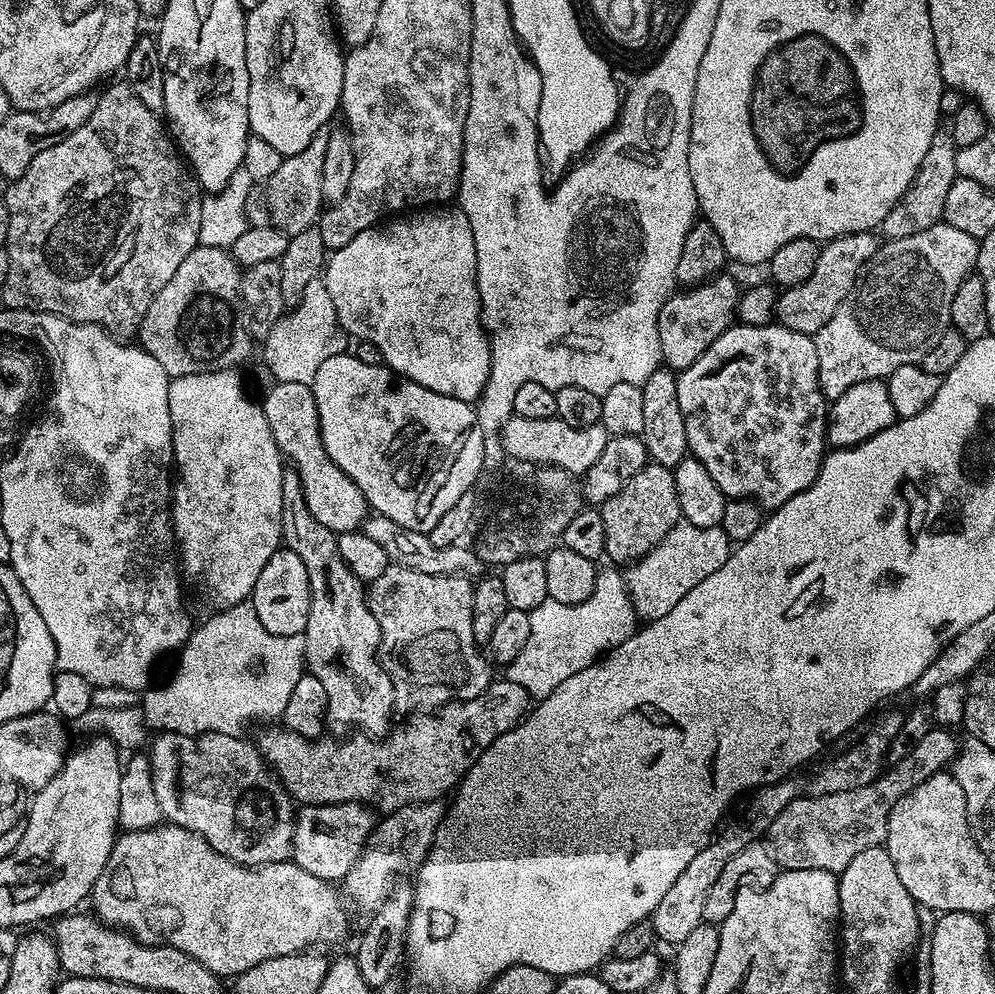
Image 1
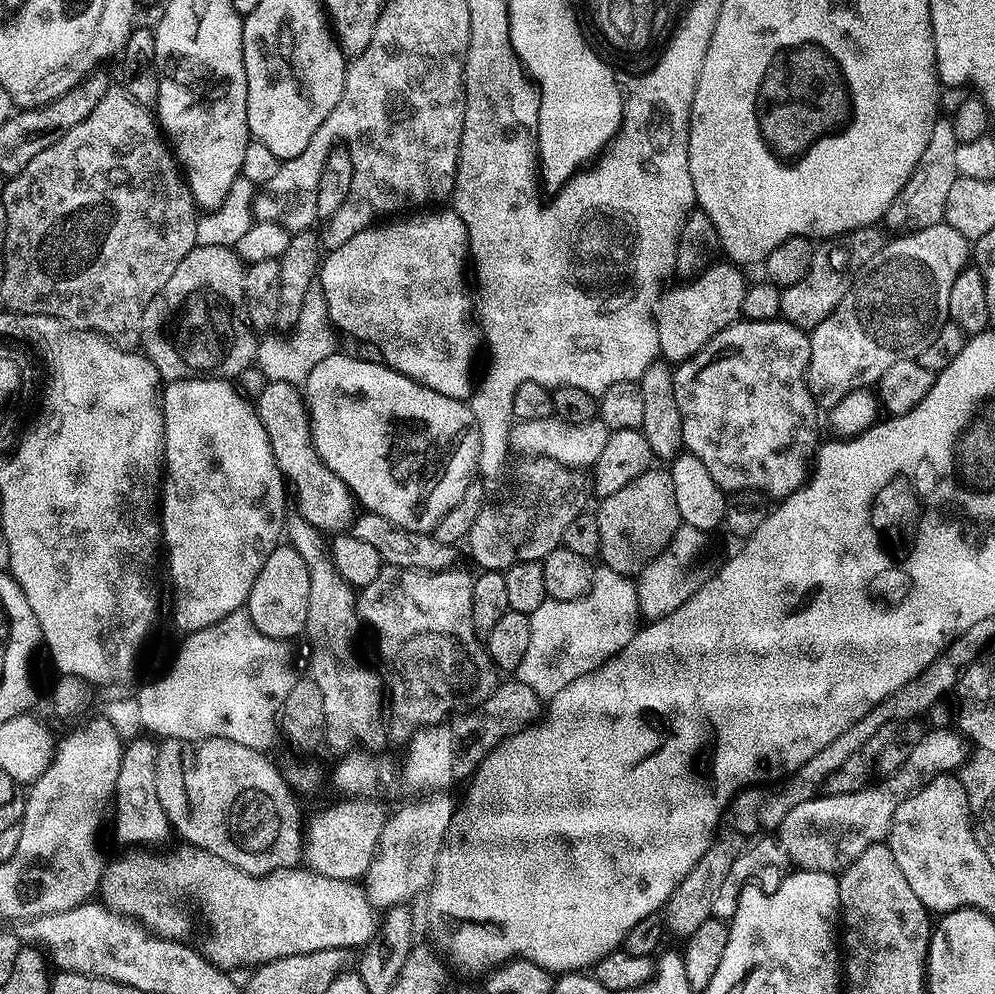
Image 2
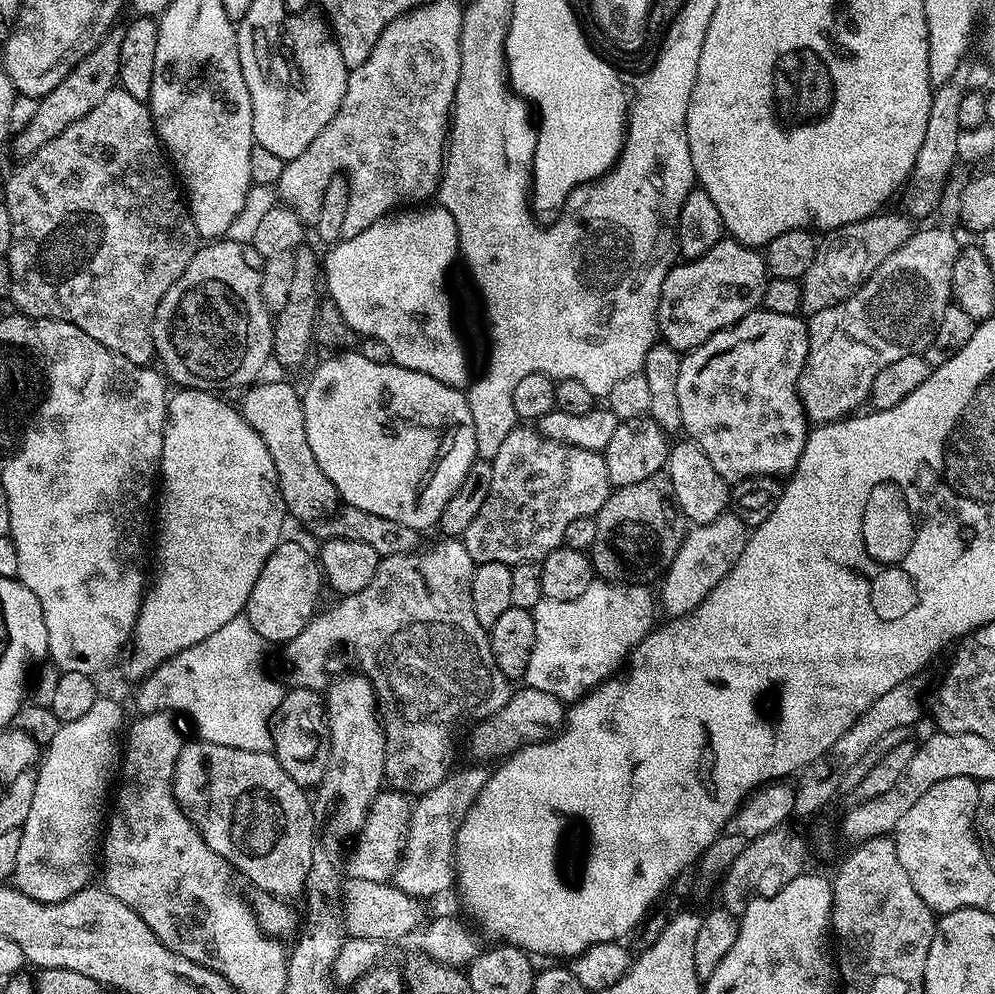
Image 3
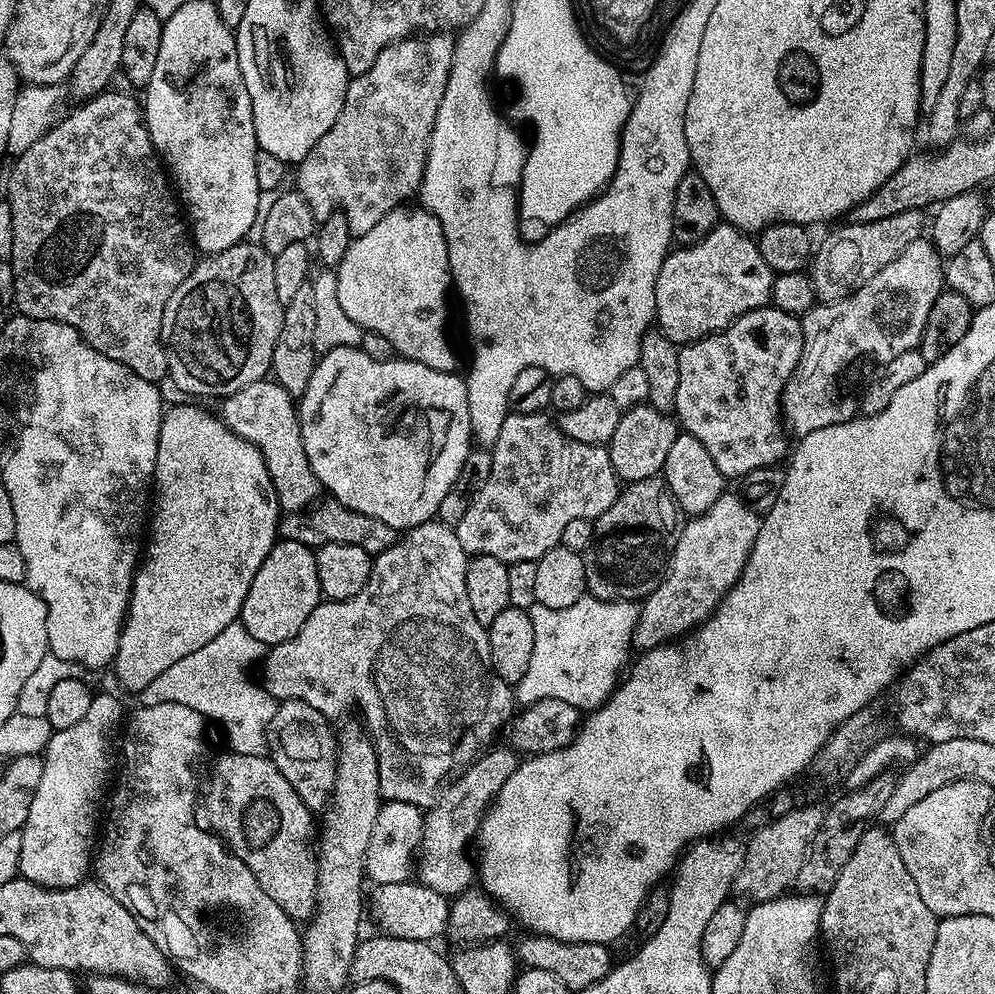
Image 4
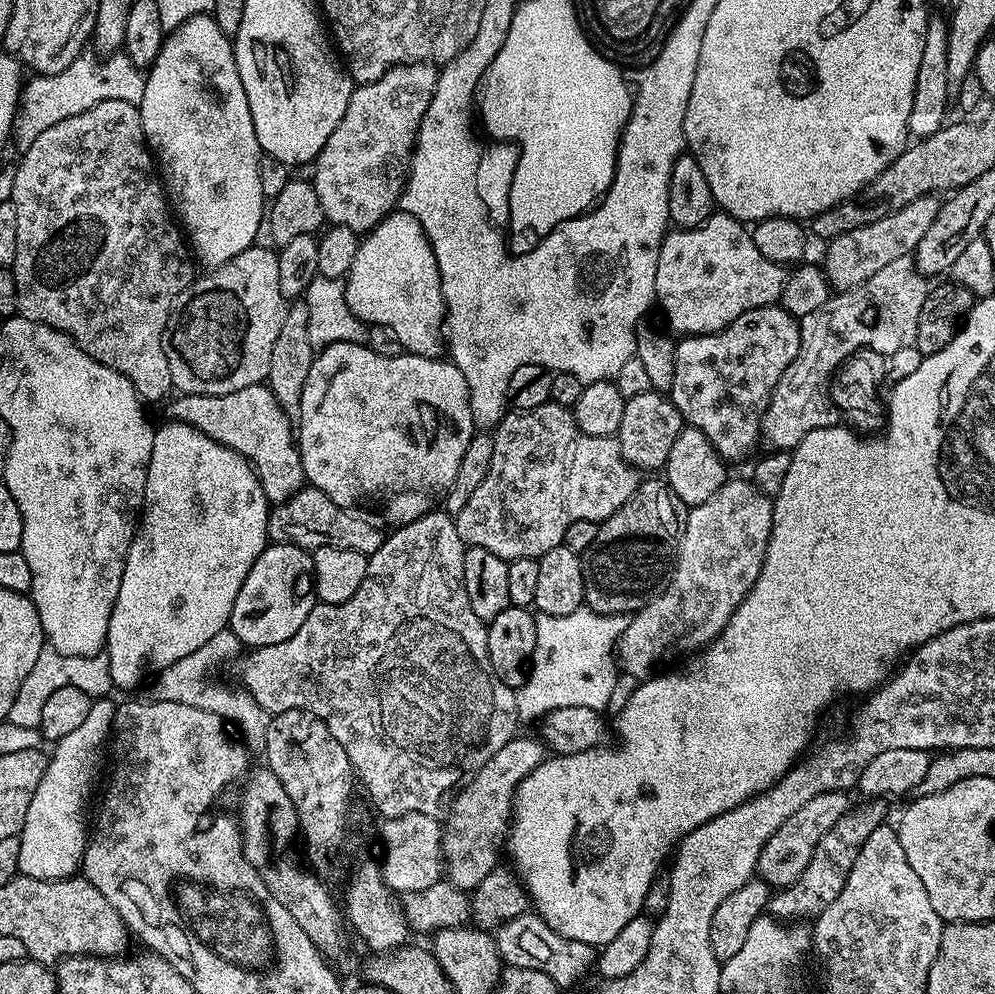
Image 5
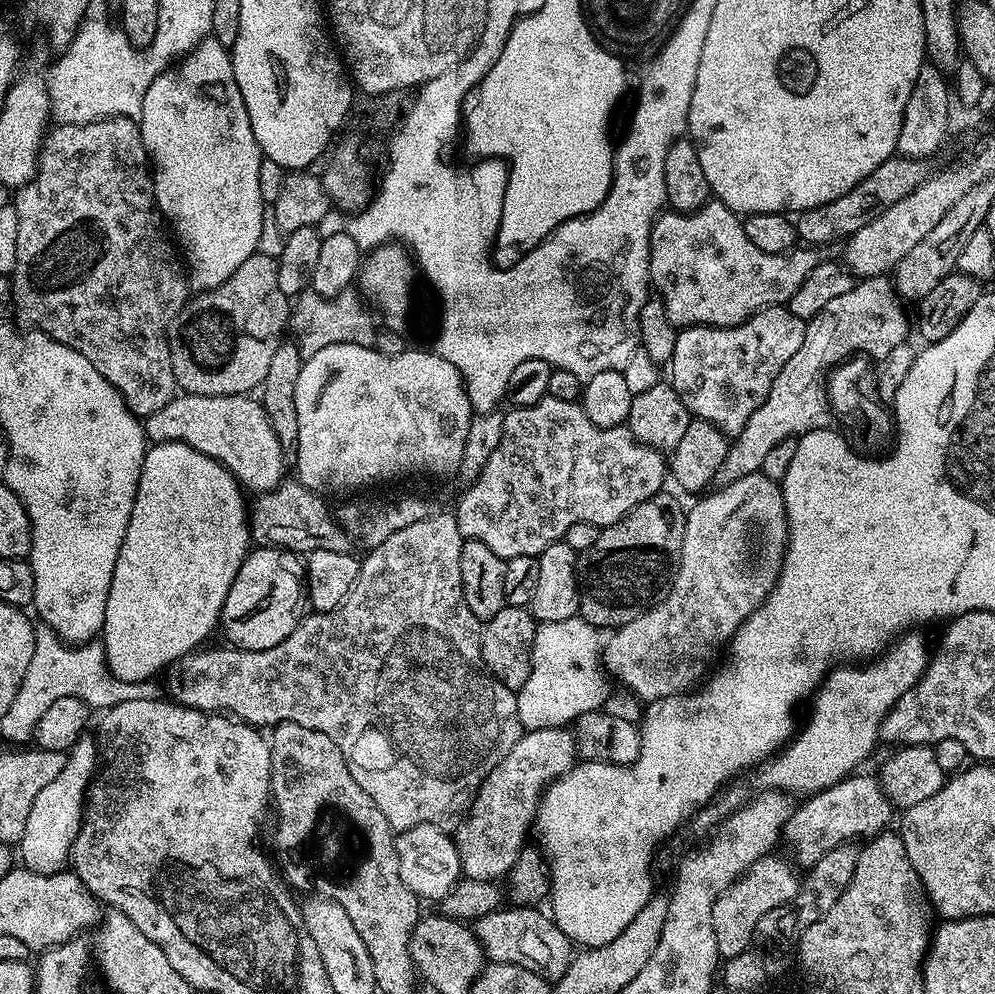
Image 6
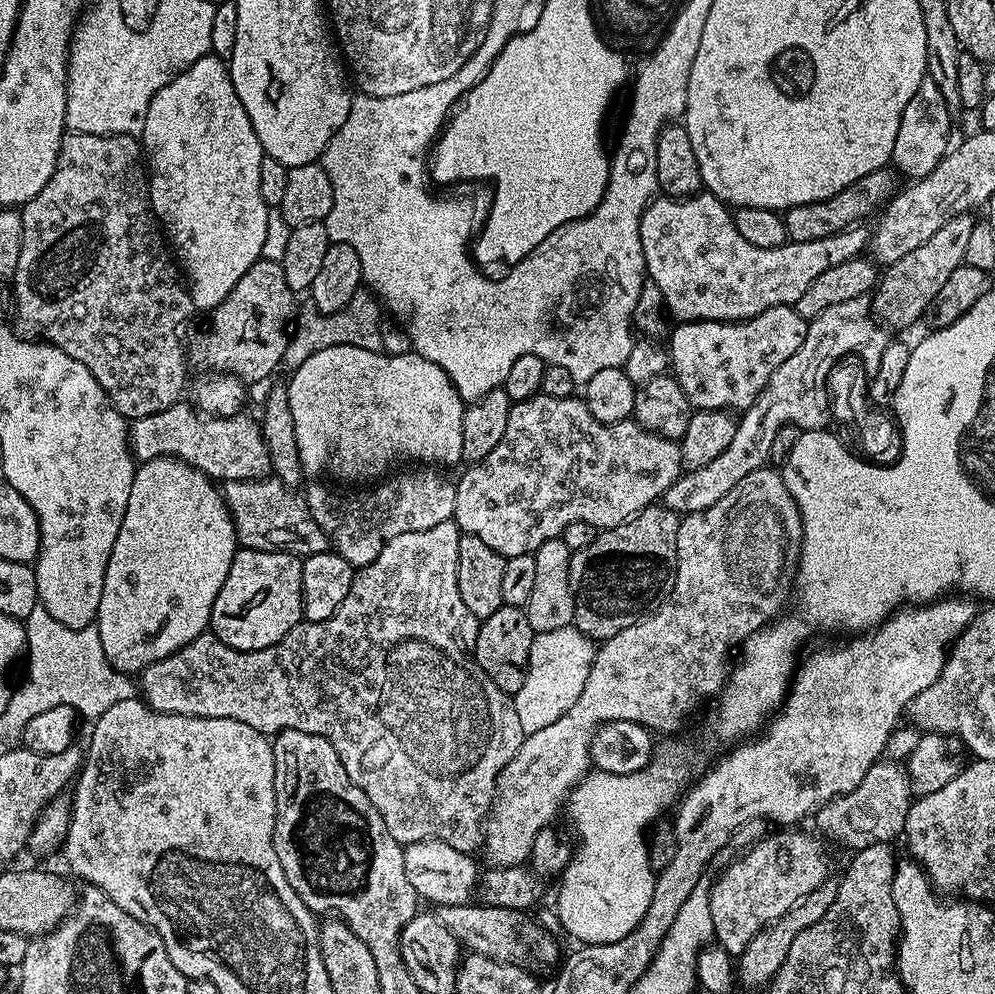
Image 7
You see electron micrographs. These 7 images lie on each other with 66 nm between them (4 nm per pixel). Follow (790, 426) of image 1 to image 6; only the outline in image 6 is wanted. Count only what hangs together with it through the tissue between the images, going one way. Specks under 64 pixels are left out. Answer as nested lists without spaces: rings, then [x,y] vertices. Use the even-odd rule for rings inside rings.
[[[777,306],[764,308],[733,328],[685,328],[677,331],[670,361],[672,388],[693,418],[710,422],[725,436],[735,438],[746,422],[750,422],[750,414],[766,402],[766,394],[770,394],[770,386],[774,386],[774,378],[778,378],[782,366],[786,366],[786,362],[794,358],[798,346],[802,346],[805,327],[806,321],[795,316],[787,306]]]

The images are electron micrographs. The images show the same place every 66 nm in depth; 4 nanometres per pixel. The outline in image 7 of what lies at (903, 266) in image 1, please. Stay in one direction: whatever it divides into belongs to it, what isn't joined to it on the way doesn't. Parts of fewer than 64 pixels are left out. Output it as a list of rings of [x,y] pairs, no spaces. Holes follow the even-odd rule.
[[[868,296],[850,298],[850,302],[838,302],[838,306],[830,306],[822,310],[813,320],[808,321],[806,338],[778,370],[766,382],[762,394],[750,405],[743,409],[737,419],[734,439],[714,462],[706,466],[685,471],[675,484],[664,491],[663,507],[674,510],[678,514],[701,512],[718,498],[730,494],[746,474],[765,467],[770,460],[770,446],[774,446],[774,434],[782,430],[782,426],[793,424],[801,430],[824,430],[829,427],[830,409],[826,390],[828,368],[837,362],[858,354],[859,359],[878,361],[882,358],[882,350],[890,343],[887,331],[874,319]]]

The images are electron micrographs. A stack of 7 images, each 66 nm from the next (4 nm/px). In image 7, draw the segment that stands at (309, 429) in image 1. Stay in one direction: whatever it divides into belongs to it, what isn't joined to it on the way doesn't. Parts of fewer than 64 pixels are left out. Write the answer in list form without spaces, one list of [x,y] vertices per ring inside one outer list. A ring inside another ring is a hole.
[[[181,402],[158,414],[131,421],[128,443],[137,461],[172,456],[211,476],[213,481],[262,480],[269,475],[270,458],[264,445],[262,428],[245,414],[208,416],[191,403]]]

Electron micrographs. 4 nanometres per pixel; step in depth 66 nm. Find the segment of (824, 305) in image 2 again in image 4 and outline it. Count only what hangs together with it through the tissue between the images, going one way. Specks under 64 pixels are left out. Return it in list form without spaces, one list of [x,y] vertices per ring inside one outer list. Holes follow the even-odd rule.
[[[906,210],[894,218],[861,224],[841,223],[824,241],[819,241],[810,265],[812,288],[817,301],[829,304],[858,291],[882,266],[890,266],[910,242],[921,239],[926,232],[926,216],[920,210]]]

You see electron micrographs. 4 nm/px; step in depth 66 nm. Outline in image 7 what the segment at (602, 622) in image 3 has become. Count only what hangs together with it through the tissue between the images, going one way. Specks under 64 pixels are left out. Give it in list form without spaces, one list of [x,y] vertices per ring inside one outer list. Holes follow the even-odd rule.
[[[574,626],[533,635],[526,682],[522,682],[522,690],[514,694],[518,722],[525,736],[542,730],[542,726],[558,722],[558,718],[562,718],[562,714],[566,714],[566,710],[578,702],[578,694],[582,694],[582,686],[586,686],[596,649],[594,641],[583,636]]]

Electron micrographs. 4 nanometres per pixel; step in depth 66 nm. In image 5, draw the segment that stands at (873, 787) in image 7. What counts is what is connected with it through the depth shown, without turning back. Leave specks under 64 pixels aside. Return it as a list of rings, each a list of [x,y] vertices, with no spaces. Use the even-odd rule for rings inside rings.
[[[827,792],[818,794],[818,798],[810,798],[802,806],[802,810],[797,810],[795,814],[790,814],[774,834],[770,834],[770,842],[762,846],[762,854],[756,863],[756,870],[759,879],[765,880],[773,889],[789,888],[795,880],[806,870],[810,858],[814,858],[814,850],[818,842],[834,826],[840,818],[850,811],[850,798],[848,792]]]

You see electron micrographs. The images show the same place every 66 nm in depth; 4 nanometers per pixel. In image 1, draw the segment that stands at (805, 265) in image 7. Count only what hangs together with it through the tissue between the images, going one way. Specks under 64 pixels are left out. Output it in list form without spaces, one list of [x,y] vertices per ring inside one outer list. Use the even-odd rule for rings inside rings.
[[[717,274],[711,280],[704,281],[703,284],[697,284],[689,287],[687,290],[677,291],[668,297],[668,301],[662,306],[662,310],[658,310],[660,358],[669,369],[683,370],[691,366],[694,362],[698,362],[698,358],[702,358],[702,354],[706,354],[709,346],[726,329],[732,327],[736,320],[736,307],[738,306],[738,298],[740,297],[742,288],[741,285],[736,285],[734,277],[728,275]]]

